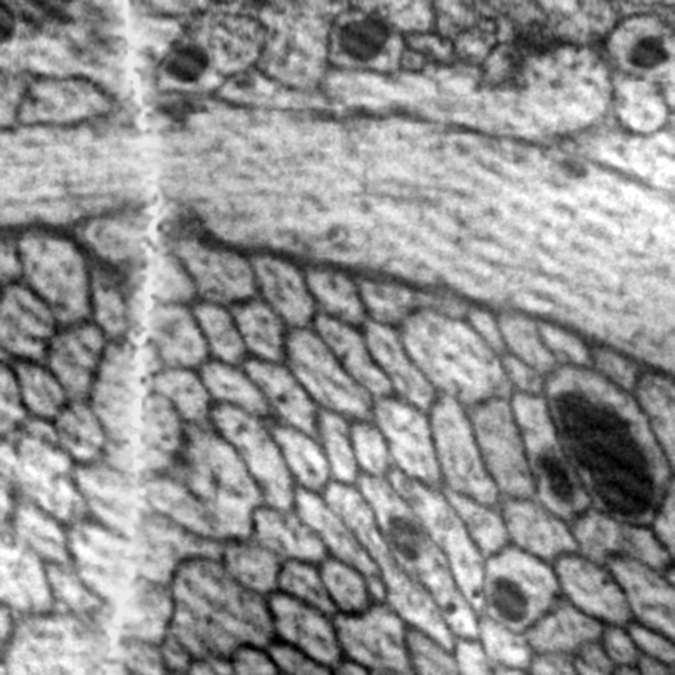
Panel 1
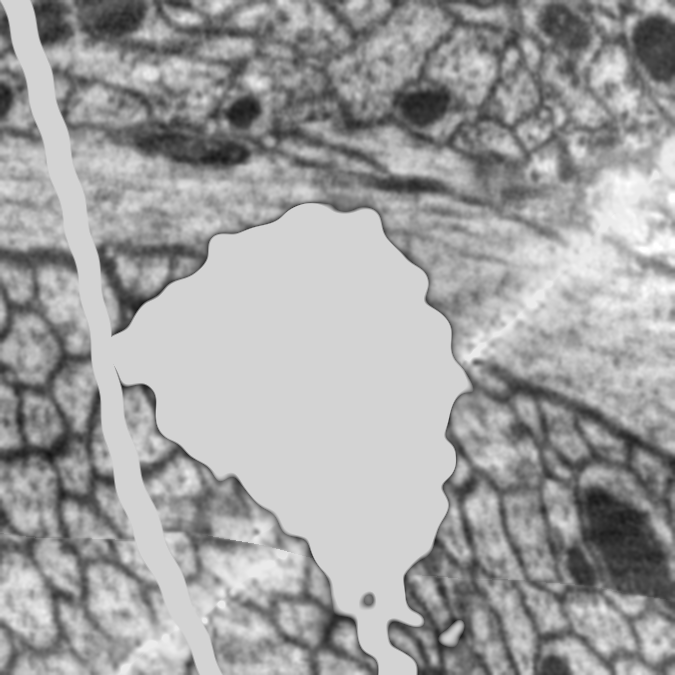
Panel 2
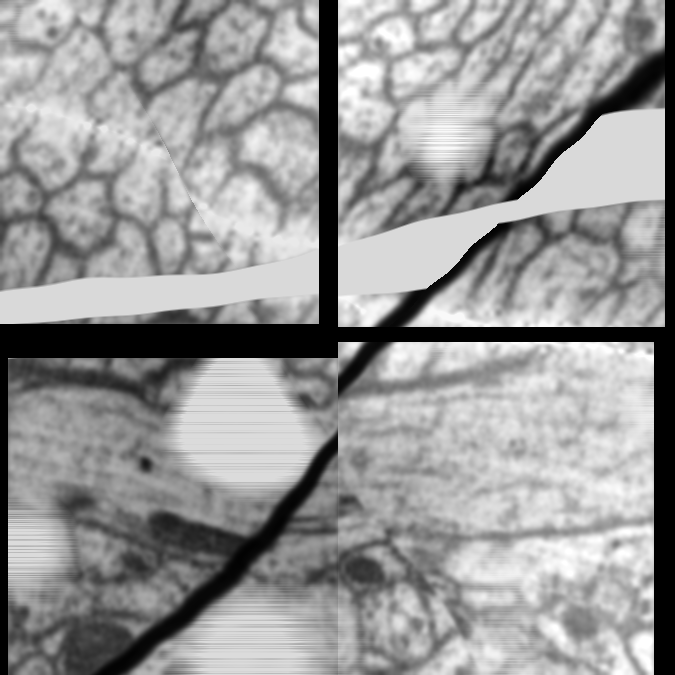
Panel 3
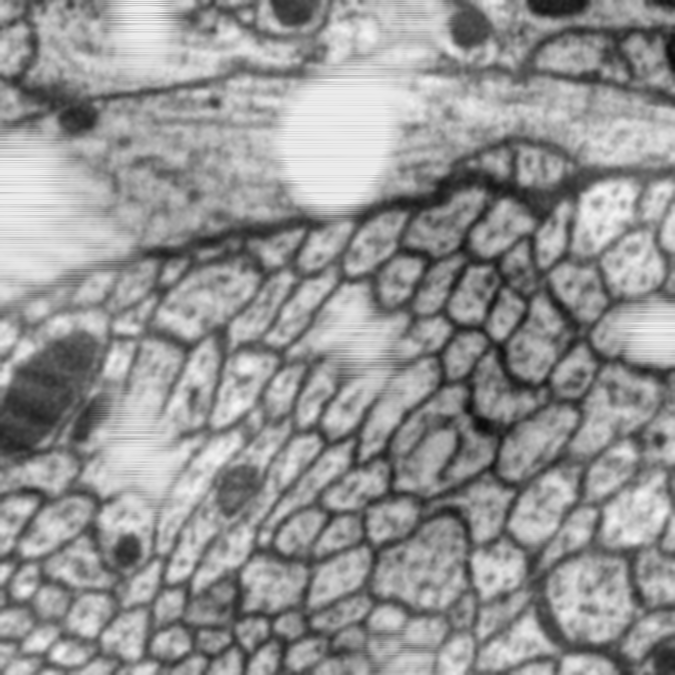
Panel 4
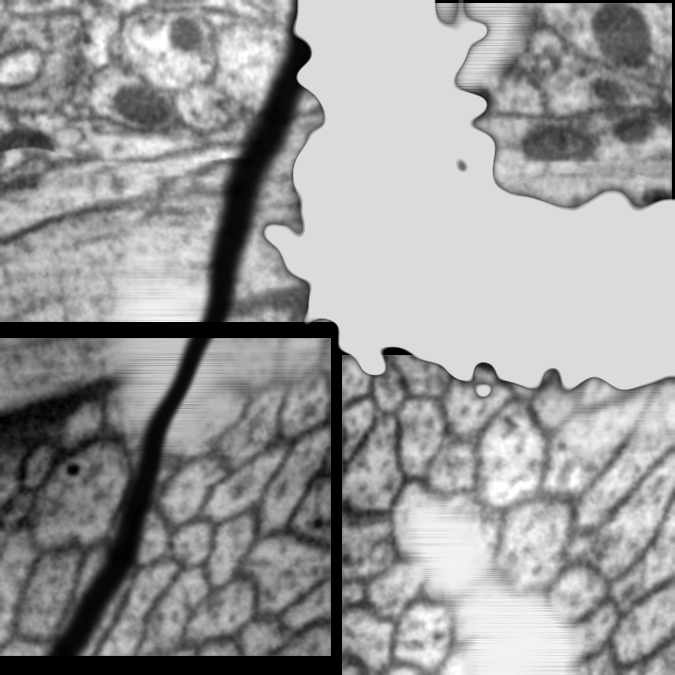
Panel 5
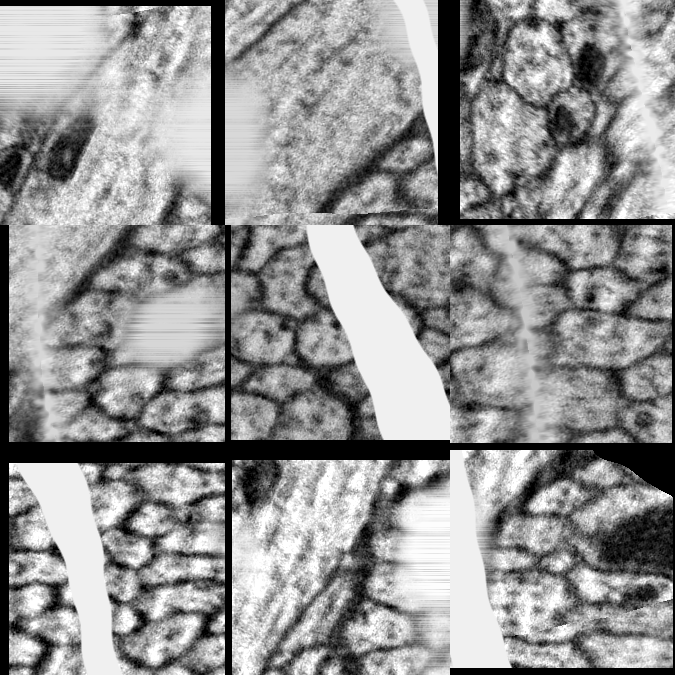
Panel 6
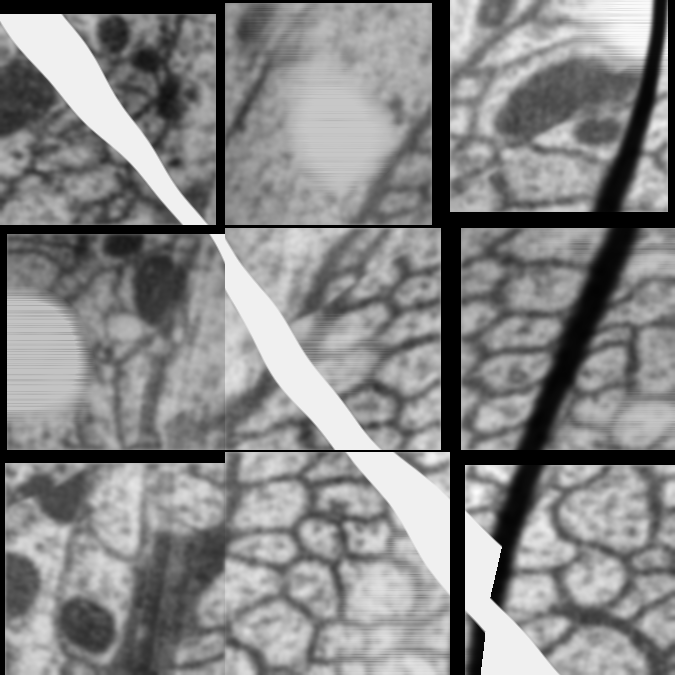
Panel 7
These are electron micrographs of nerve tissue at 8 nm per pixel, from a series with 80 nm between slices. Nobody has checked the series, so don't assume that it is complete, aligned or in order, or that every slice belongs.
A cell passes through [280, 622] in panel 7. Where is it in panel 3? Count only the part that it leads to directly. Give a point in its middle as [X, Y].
[81, 217]

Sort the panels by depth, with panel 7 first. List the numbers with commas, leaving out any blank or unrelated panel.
7, 4, 1, 2, 3, 6, 5

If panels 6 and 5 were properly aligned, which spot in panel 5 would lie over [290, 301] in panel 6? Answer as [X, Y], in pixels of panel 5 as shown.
[386, 638]

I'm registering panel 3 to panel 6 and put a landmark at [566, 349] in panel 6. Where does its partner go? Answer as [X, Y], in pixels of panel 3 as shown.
[128, 98]

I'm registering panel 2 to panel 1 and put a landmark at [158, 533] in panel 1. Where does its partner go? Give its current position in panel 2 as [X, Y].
[192, 583]

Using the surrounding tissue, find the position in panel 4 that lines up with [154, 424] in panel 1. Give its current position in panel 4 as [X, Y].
[481, 391]

